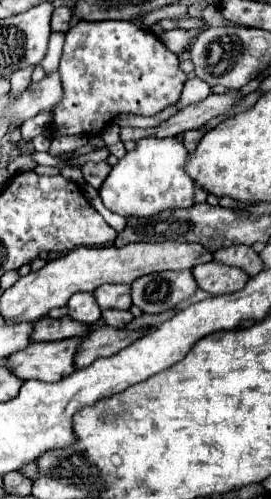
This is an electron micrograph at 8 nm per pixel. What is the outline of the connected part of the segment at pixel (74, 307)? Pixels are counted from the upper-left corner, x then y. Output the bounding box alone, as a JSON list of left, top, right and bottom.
[69,293,101,323]

